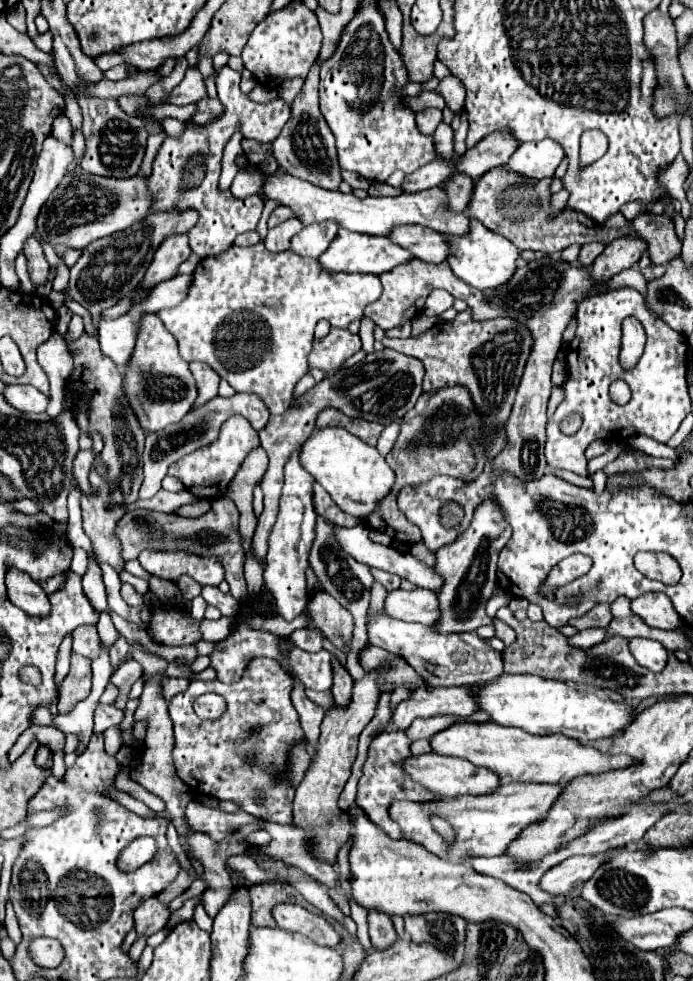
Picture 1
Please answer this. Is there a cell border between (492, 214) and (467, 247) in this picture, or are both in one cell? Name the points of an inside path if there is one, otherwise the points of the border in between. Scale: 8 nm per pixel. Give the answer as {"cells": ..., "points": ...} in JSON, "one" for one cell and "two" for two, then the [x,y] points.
{"cells":"two","points":[[471,219],[481,223],[481,225],[484,225],[494,234],[507,238],[521,251]]}

